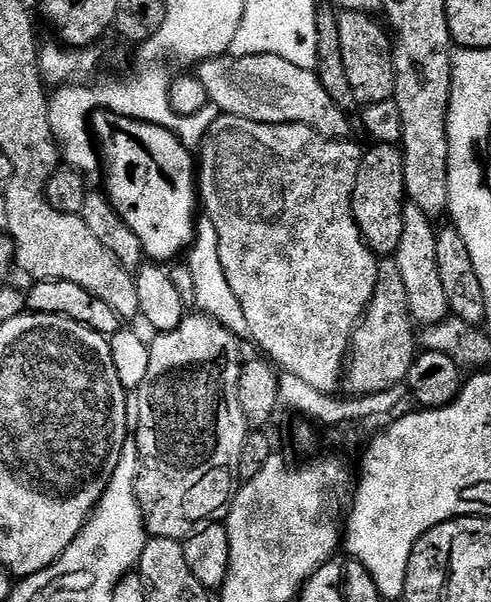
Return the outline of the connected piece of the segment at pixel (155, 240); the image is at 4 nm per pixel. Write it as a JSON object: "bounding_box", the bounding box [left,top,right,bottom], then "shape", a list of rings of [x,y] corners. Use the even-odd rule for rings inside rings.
{"bounding_box":[91,110,199,264],"shape":[[[110,110],[93,113],[91,133],[99,147],[100,161],[105,161],[104,193],[123,216],[127,228],[135,232],[139,244],[143,244],[146,259],[169,264],[176,254],[184,255],[194,240],[193,213],[199,210],[191,150],[167,127],[124,118]]]}

